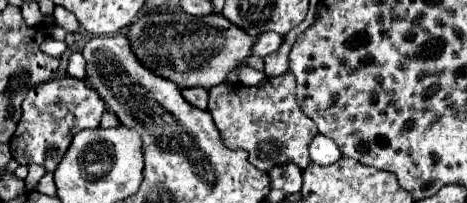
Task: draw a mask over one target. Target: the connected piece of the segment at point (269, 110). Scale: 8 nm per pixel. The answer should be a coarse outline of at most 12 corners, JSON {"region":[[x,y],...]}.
{"region":[[292,72],[220,84],[208,112],[262,172],[304,170],[318,130]]}

